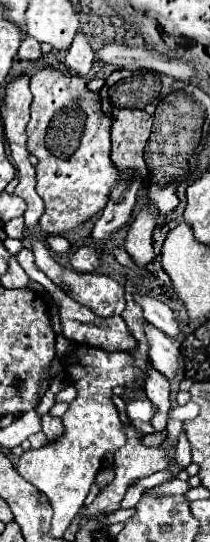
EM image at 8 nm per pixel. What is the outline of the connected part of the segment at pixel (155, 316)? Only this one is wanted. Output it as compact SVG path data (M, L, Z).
M135 293L135 301L143 307L143 315L147 321L151 321L151 325L155 325L157 329L163 329L163 333L167 333L169 337L177 337L179 325L169 305L165 305L163 301L155 297L141 295L141 293Z

